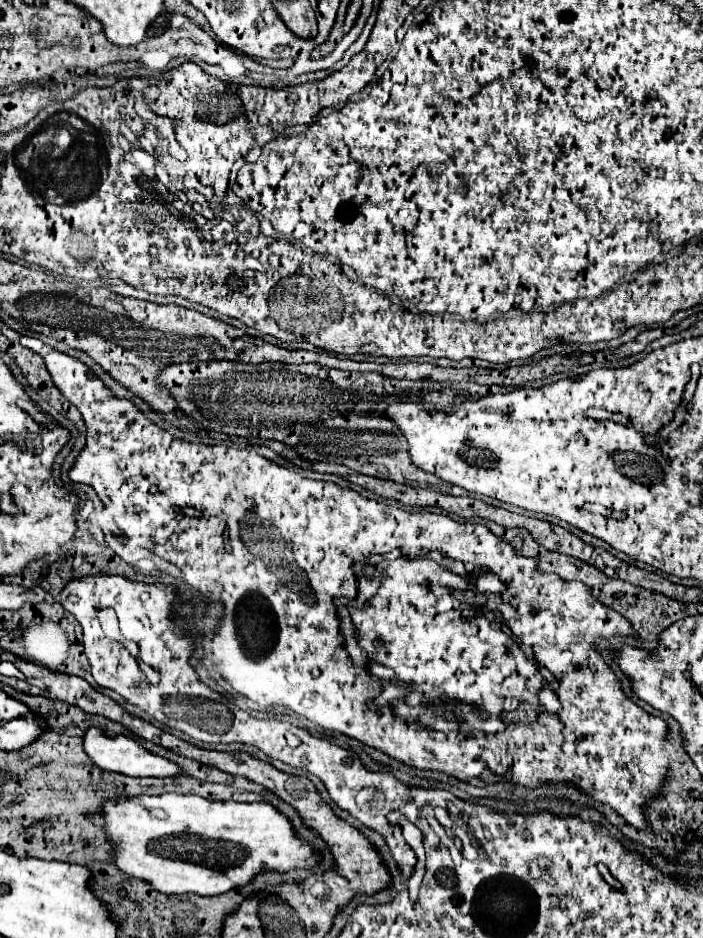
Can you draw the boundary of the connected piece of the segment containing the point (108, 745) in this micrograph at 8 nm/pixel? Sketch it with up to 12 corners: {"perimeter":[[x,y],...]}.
{"perimeter":[[85,731],[83,751],[97,767],[129,777],[173,777],[175,763],[131,737]]}

